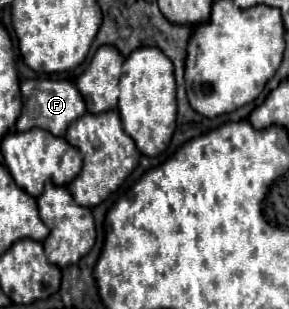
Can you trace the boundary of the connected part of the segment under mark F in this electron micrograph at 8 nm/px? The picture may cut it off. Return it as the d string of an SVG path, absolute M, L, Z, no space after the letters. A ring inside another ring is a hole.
M53 78L23 80L21 94L23 94L23 110L21 110L21 116L17 118L19 132L25 132L29 128L45 128L55 136L63 136L65 128L73 120L77 120L77 116L83 116L87 112L81 92L69 80L53 80Z

